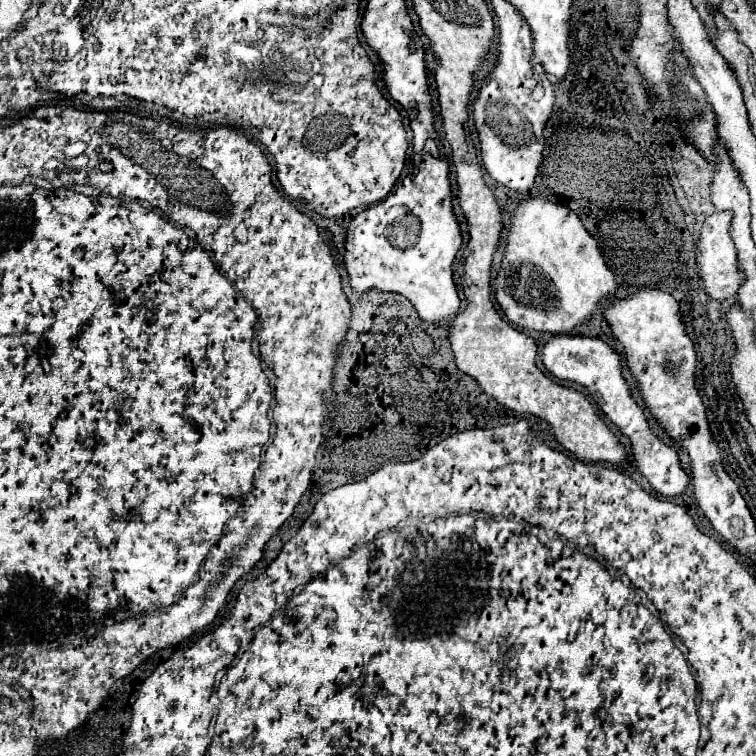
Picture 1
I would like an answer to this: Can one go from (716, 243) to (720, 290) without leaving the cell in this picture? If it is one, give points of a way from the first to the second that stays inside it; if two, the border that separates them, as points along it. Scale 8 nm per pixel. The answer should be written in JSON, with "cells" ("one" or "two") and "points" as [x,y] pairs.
{"cells":"one","points":[[717,276]]}

